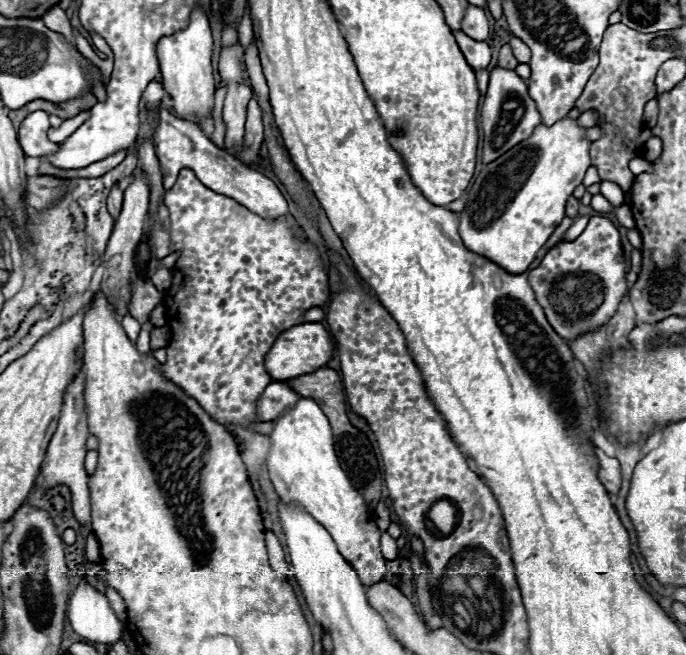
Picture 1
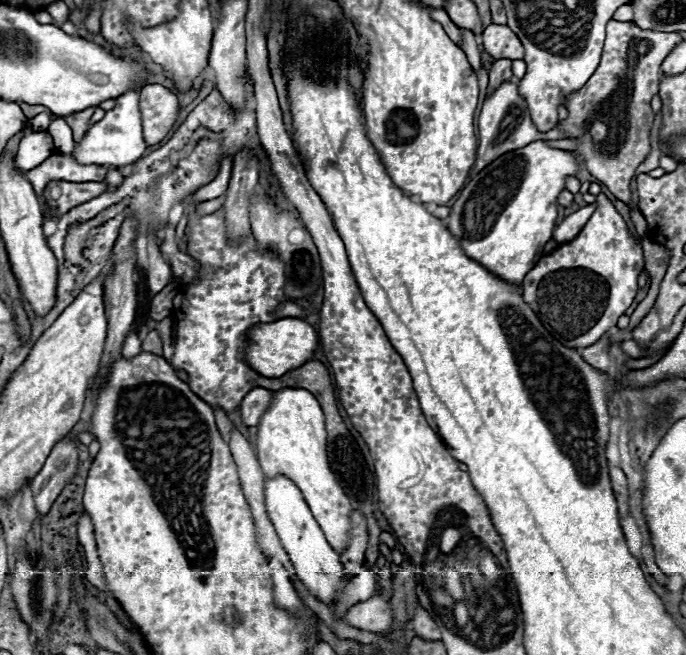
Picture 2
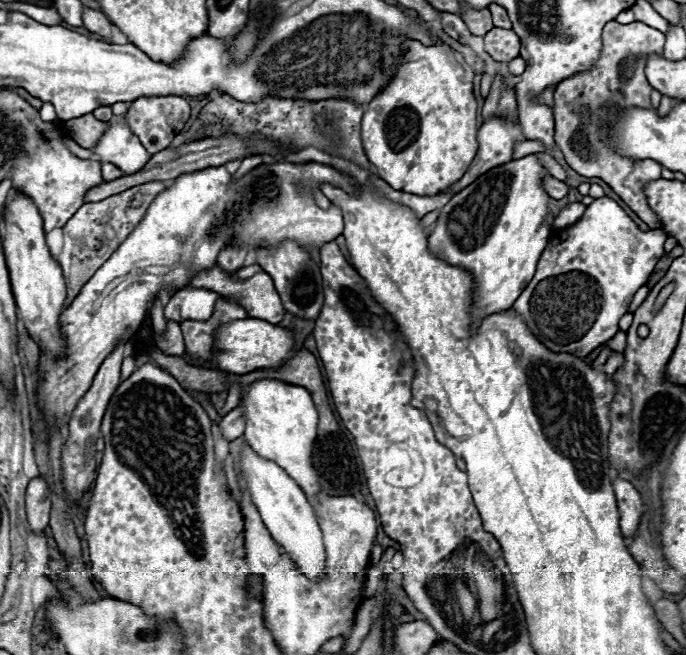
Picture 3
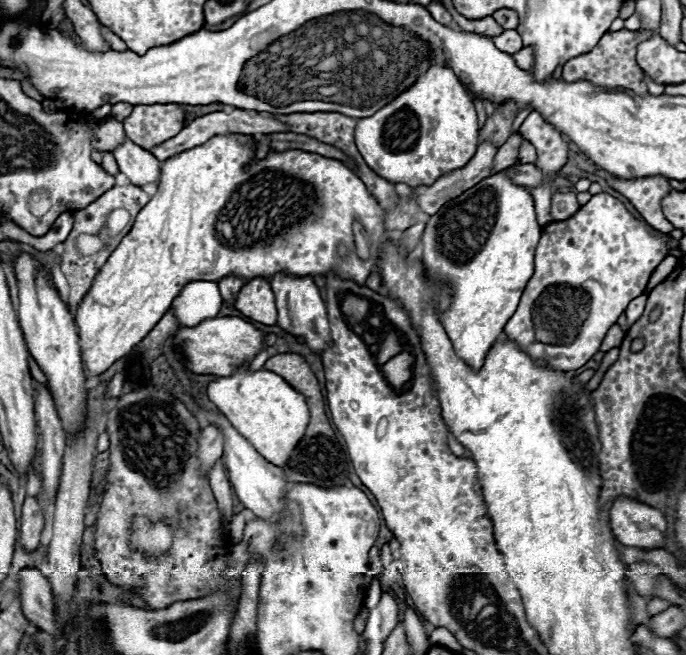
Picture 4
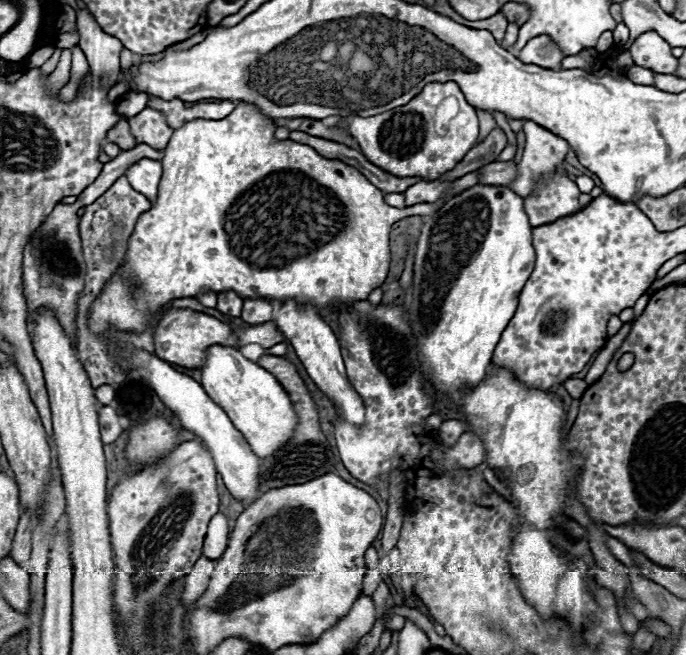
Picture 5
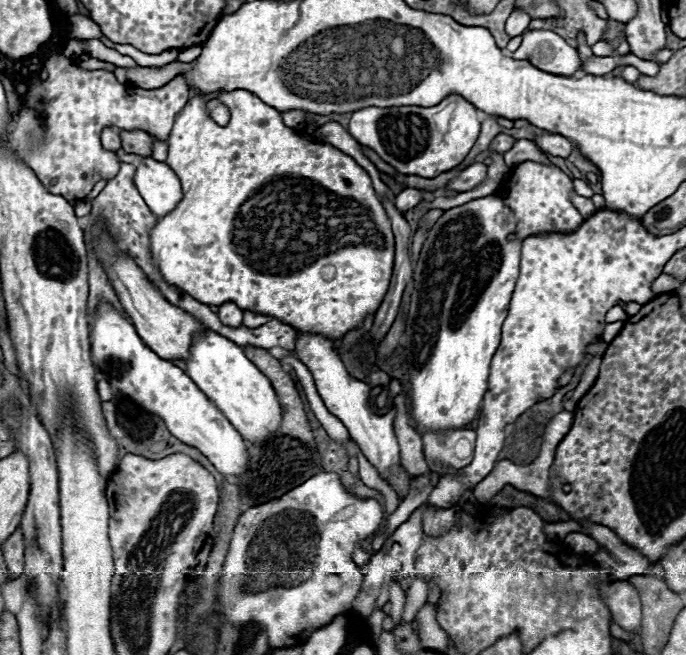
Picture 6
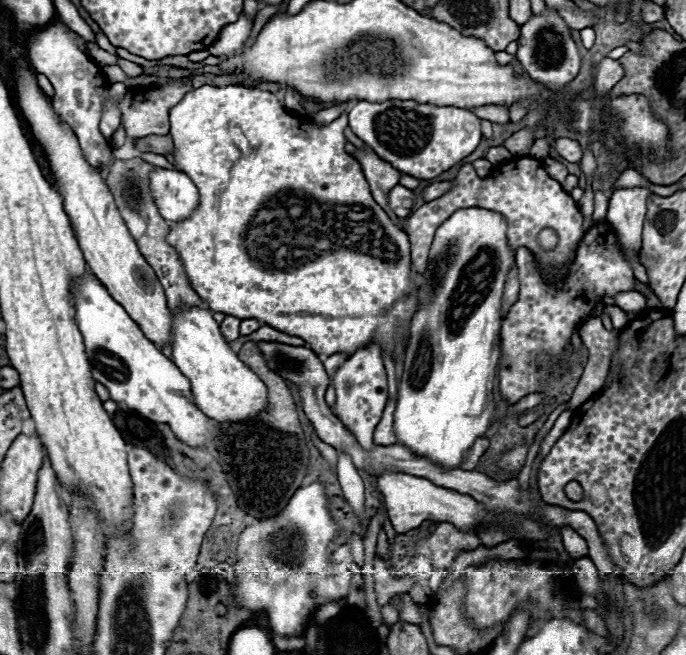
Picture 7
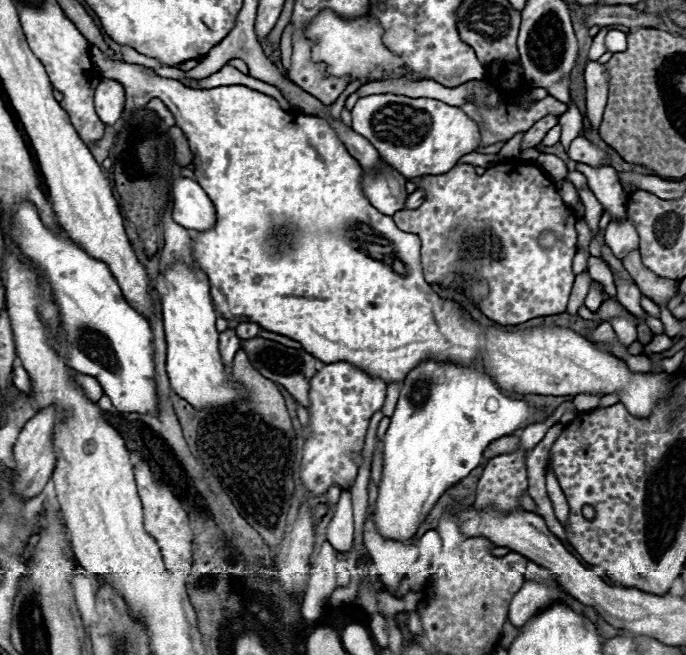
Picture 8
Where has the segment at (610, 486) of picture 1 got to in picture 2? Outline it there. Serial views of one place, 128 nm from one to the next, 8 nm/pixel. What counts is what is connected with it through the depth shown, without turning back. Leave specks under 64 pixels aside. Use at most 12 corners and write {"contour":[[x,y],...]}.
{"contour":[[610,466],[620,516],[628,516],[628,482],[624,472]]}

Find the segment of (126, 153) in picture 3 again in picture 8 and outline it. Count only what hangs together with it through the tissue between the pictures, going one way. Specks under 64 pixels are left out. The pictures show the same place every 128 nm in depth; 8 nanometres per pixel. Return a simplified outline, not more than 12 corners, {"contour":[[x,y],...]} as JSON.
{"contour":[[190,178],[174,180],[174,220],[196,232],[216,224],[216,208]]}

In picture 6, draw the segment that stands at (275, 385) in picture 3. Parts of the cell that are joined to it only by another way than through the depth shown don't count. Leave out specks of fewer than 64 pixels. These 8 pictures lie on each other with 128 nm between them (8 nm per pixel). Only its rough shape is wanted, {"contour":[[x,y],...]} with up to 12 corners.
{"contour":[[214,330],[186,374],[244,440],[280,426],[268,378]]}

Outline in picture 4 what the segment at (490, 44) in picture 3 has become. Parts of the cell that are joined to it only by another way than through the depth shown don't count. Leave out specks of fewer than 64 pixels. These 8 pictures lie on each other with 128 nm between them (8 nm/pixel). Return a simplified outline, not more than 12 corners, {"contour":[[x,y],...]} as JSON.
{"contour":[[504,30],[494,40],[496,48],[514,54],[522,48],[516,30]]}

